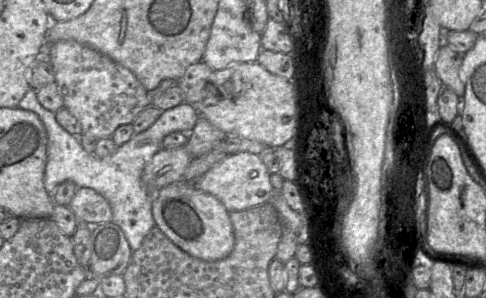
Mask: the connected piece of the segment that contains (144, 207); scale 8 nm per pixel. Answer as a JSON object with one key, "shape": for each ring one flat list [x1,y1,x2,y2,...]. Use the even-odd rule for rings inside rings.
{"shape":[[34,89,27,91,18,108,34,112,45,126,48,141,44,186,47,193,52,195,58,185,68,180,74,182,78,188,94,189,109,202,113,213,112,222,124,231,132,251,138,250,145,237,156,226,152,214,153,195,142,180,144,168,157,152,164,149,163,140,168,134,176,131,190,133,194,129,200,118,197,107,182,103,162,111,159,119,148,130,135,133,128,142,119,146,114,154,105,158,87,153,80,140,57,122,55,113,41,105]]}

